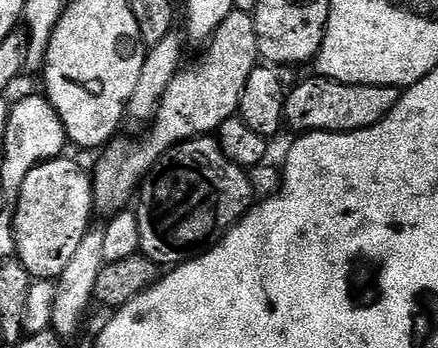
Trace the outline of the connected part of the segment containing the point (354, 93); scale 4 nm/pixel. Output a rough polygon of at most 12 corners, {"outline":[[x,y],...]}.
{"outline":[[313,78],[286,93],[295,133],[355,132],[394,109],[399,89]]}

